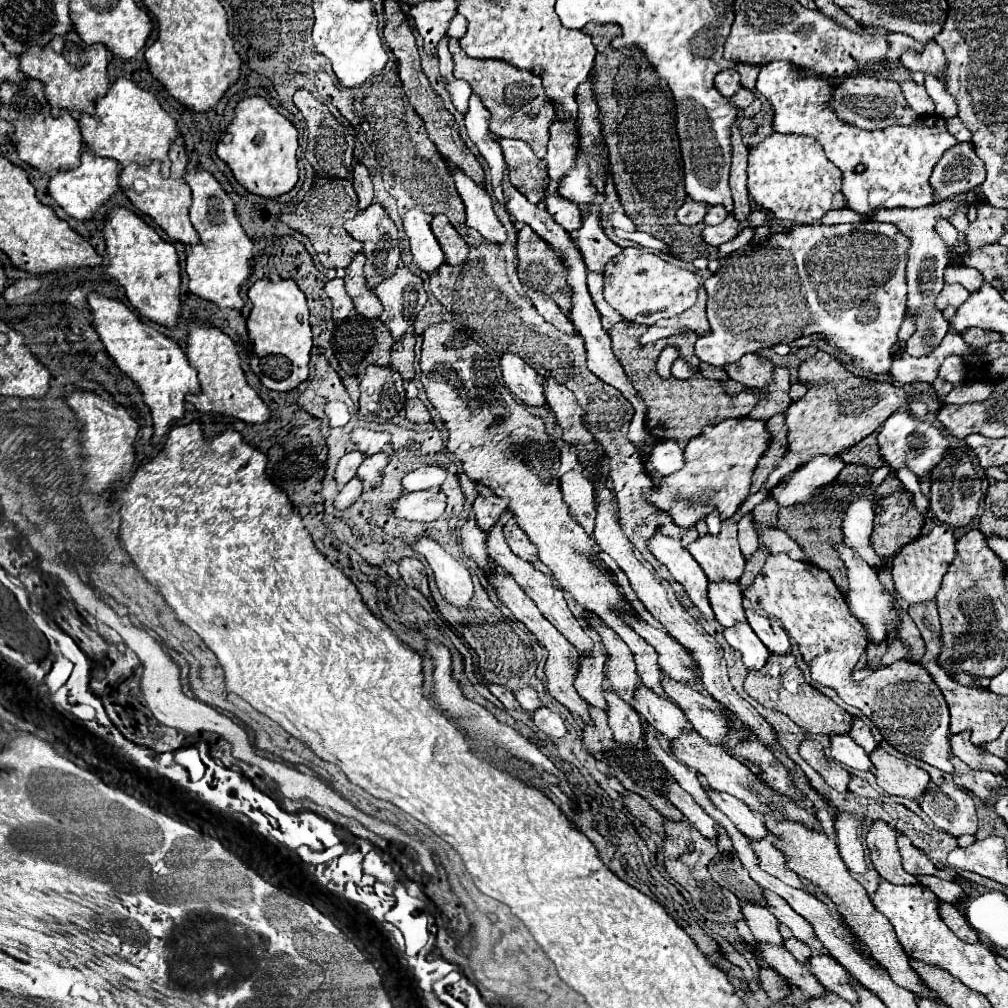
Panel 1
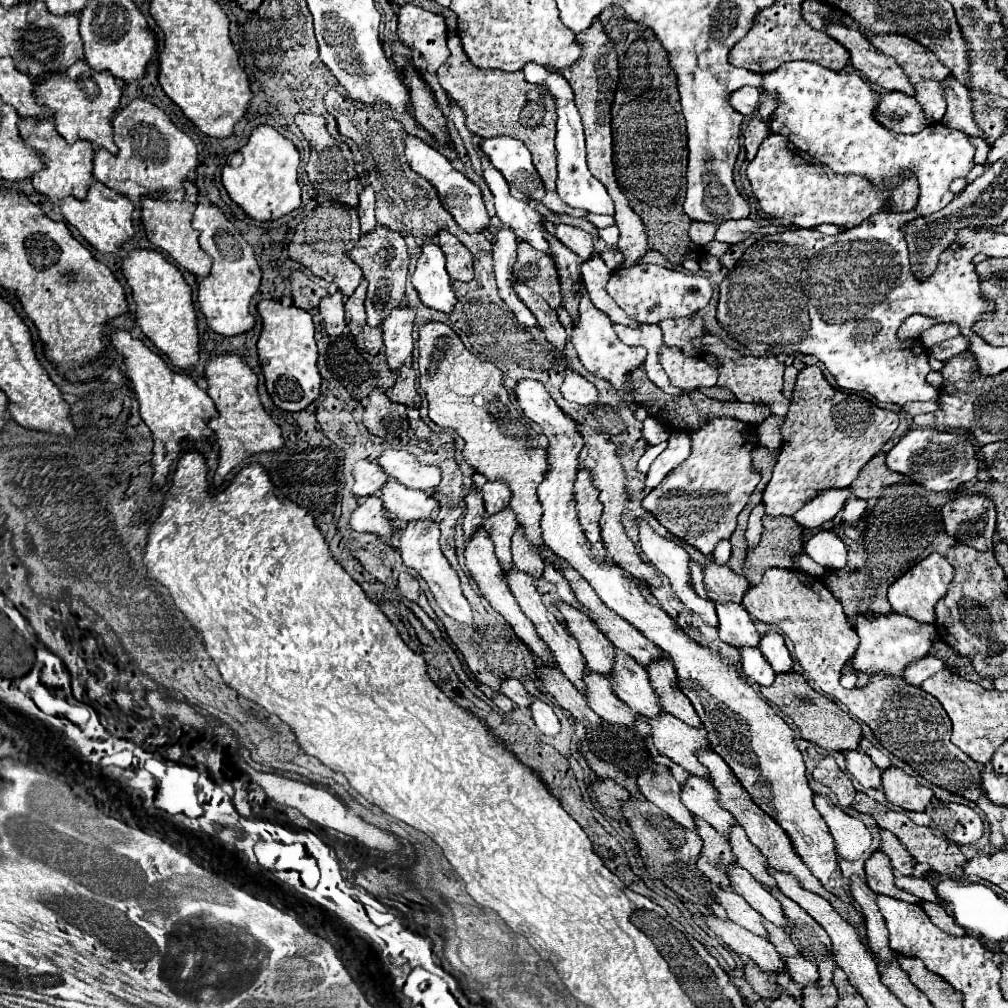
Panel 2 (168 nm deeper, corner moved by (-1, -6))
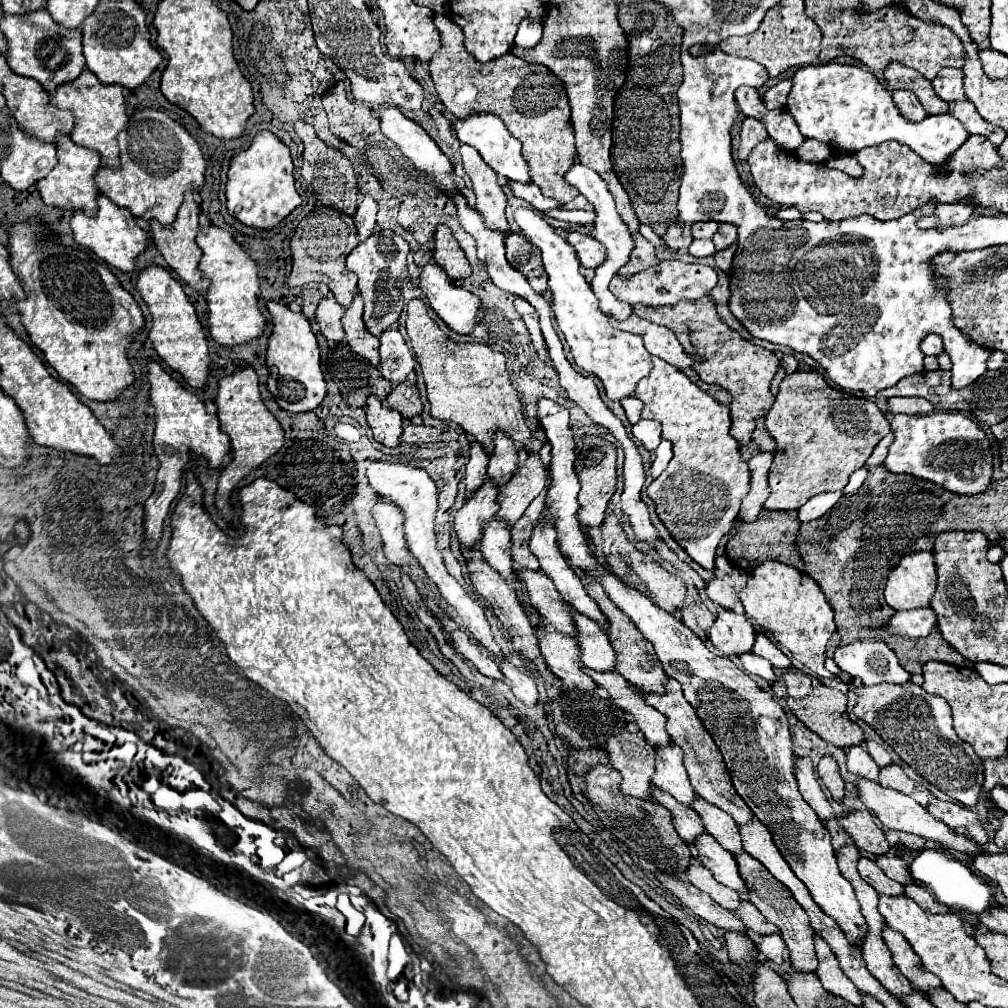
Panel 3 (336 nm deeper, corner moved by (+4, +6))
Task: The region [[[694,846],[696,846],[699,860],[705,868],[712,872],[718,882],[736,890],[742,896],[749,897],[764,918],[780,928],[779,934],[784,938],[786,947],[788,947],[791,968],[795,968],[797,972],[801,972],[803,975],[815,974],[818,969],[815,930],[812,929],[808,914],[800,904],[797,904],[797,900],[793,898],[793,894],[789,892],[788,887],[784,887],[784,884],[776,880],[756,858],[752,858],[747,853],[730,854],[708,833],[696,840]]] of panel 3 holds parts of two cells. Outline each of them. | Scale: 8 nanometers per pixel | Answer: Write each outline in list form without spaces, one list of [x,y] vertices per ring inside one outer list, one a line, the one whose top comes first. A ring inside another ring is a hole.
[[[705,833],[694,844],[698,858],[705,868],[708,868],[718,882],[736,890],[738,894],[749,897],[747,881],[740,875],[739,864],[735,855],[724,850],[710,834]]]
[[[747,853],[735,855],[735,857],[739,864],[740,875],[744,877],[749,889],[751,889],[751,892],[749,892],[750,901],[760,910],[768,922],[773,922],[780,928],[779,934],[784,938],[786,947],[788,947],[791,968],[795,968],[797,972],[801,972],[803,975],[815,974],[818,969],[815,930],[812,929],[812,924],[804,908],[797,904],[797,900],[793,898],[793,894],[789,892],[788,887],[784,887],[784,884],[776,880],[756,858],[752,858]]]

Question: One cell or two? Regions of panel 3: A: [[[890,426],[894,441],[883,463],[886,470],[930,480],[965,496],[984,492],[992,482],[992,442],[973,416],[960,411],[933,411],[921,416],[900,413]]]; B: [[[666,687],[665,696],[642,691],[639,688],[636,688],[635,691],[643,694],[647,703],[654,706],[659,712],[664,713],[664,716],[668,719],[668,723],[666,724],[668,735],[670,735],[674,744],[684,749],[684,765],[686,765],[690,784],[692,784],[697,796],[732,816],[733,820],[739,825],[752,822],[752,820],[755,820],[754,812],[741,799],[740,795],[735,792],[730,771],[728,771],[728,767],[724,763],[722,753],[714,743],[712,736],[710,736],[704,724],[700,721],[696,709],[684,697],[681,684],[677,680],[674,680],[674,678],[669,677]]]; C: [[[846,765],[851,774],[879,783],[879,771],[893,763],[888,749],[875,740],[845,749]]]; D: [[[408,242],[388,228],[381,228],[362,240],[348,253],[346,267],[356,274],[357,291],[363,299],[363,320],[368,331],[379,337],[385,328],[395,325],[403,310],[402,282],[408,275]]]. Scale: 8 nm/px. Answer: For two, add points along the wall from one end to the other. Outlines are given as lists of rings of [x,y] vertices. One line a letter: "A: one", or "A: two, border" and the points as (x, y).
A: one
B: one
C: two, border (863, 744), (867, 753), (879, 768)
D: one

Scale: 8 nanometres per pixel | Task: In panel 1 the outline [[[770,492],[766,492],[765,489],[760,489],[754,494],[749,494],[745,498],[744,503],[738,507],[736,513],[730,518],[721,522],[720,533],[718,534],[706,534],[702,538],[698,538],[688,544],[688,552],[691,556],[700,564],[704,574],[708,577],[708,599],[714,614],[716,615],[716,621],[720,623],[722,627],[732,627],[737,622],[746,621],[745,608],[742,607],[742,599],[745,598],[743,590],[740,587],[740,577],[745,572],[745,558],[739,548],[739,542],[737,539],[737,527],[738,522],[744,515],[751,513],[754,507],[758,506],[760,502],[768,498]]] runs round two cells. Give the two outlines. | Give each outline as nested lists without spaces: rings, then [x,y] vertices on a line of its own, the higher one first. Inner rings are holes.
[[[760,489],[754,492],[754,494],[749,494],[749,496],[745,498],[744,503],[738,507],[736,513],[721,522],[720,533],[716,535],[711,533],[706,534],[706,536],[702,536],[702,538],[700,537],[688,544],[688,552],[690,552],[694,560],[700,564],[701,569],[704,570],[704,574],[708,577],[708,581],[739,583],[740,577],[742,577],[742,574],[745,572],[745,558],[740,551],[737,539],[738,522],[744,515],[751,513],[754,507],[758,506],[760,502],[766,500],[769,494],[770,492],[766,492],[765,489]]]
[[[709,581],[707,593],[716,621],[722,627],[728,628],[746,621],[745,608],[742,607],[745,597],[740,583]]]

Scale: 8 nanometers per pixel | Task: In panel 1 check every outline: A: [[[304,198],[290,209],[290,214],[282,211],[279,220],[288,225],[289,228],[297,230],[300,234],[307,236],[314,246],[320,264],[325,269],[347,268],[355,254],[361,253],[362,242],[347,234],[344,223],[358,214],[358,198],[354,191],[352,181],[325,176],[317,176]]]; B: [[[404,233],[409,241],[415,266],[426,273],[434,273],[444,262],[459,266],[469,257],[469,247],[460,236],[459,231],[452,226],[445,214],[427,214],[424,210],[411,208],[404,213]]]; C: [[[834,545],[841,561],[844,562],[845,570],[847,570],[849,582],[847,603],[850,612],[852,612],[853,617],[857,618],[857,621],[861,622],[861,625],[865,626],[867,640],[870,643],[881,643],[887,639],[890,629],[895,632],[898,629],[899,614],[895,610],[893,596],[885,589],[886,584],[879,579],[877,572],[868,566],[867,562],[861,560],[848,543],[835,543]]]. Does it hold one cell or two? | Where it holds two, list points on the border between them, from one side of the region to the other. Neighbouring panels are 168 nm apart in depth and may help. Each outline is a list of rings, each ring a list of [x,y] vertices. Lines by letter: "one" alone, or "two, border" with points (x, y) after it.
A: one
B: two, border (433, 215), (430, 229), (440, 245), (445, 261)
C: one

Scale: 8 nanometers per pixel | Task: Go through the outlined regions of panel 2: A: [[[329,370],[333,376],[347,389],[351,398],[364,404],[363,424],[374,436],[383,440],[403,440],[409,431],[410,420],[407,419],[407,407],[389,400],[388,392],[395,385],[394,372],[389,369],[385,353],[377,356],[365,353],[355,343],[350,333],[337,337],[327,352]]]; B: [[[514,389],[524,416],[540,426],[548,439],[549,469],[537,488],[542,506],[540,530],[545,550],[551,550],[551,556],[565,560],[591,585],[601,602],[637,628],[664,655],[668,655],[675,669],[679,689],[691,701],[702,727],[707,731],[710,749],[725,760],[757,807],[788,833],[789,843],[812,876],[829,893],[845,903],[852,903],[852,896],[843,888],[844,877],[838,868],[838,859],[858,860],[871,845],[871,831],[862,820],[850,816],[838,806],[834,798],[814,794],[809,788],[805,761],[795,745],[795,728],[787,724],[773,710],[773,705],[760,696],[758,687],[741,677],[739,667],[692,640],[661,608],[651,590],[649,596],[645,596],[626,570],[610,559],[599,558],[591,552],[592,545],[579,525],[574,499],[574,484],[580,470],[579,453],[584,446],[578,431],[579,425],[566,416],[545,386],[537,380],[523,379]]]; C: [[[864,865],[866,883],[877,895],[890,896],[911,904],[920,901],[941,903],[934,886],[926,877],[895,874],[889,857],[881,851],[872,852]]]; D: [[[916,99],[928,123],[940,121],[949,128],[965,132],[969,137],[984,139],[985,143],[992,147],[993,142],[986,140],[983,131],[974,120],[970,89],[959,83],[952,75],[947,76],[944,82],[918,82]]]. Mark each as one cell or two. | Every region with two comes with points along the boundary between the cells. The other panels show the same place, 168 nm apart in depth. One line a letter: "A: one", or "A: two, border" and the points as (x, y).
A: two, border (387, 395), (376, 388), (363, 402)
B: two, border (814, 794), (812, 803), (825, 822), (839, 857)
C: two, border (895, 874), (893, 876), (894, 883), (901, 889), (913, 893), (920, 900)
D: two, border (943, 82), (946, 108), (940, 121)

